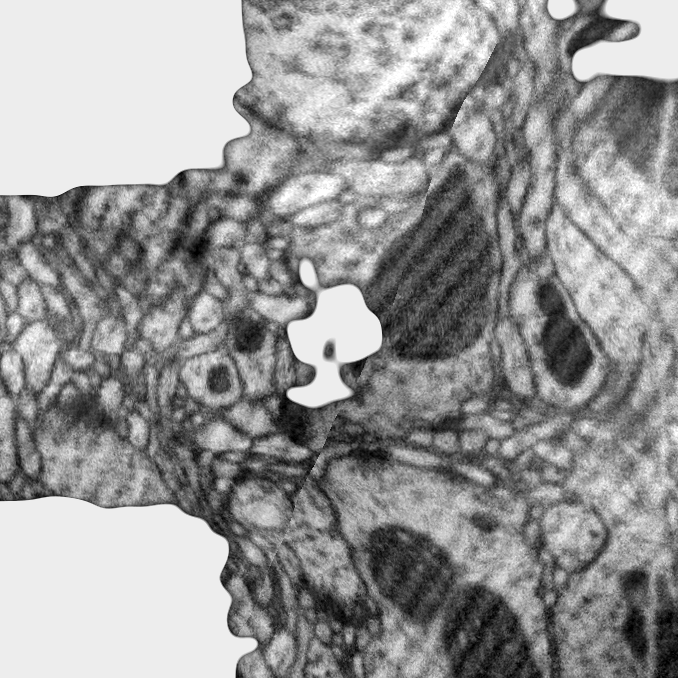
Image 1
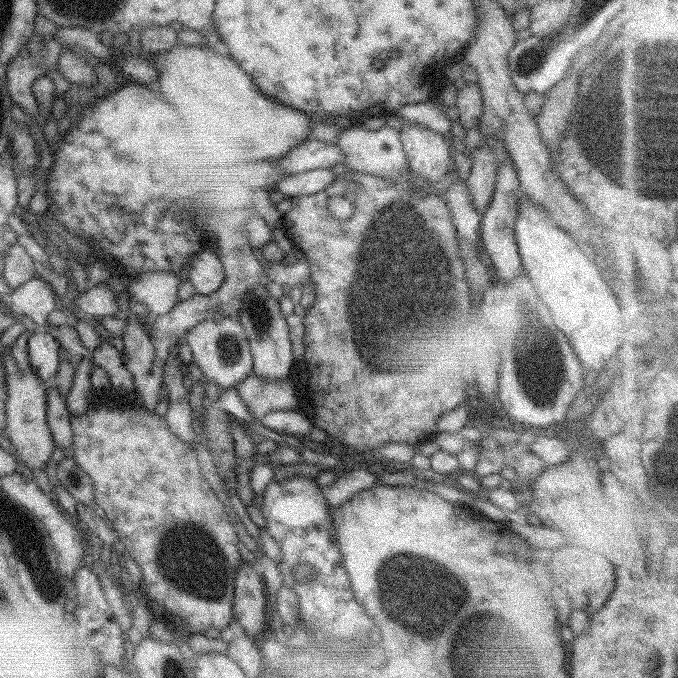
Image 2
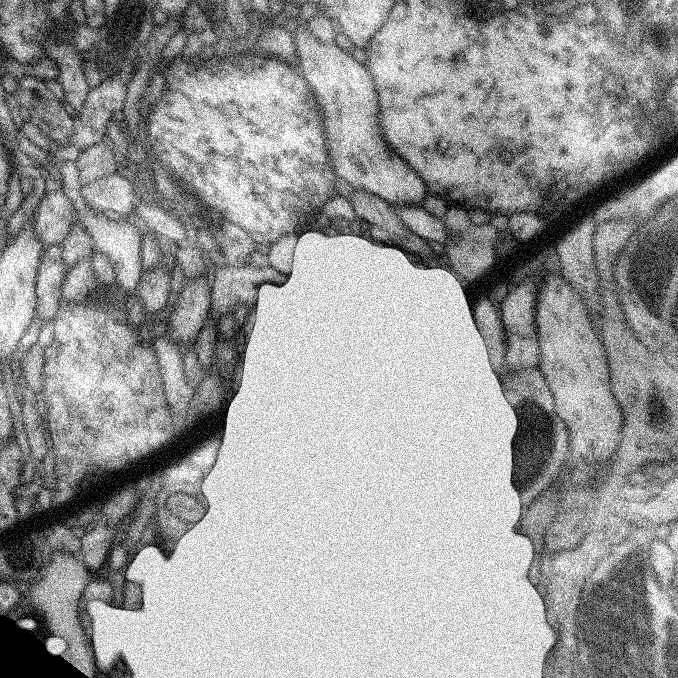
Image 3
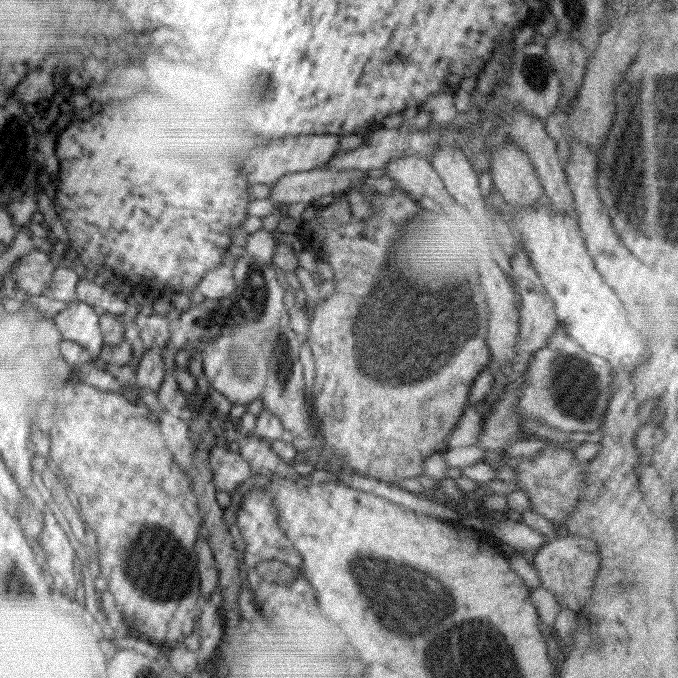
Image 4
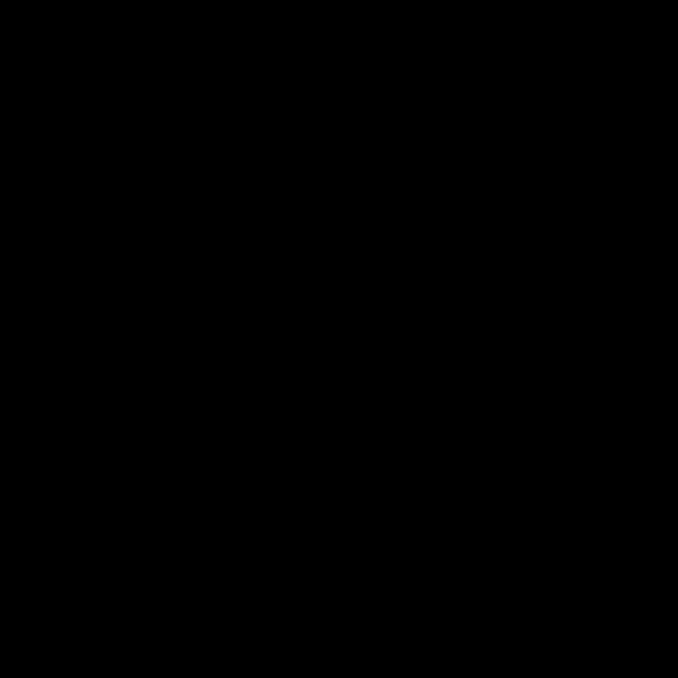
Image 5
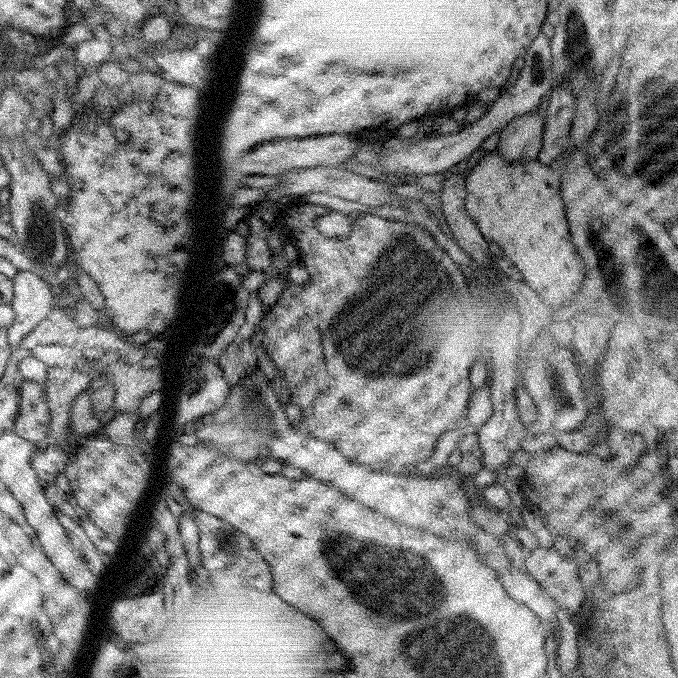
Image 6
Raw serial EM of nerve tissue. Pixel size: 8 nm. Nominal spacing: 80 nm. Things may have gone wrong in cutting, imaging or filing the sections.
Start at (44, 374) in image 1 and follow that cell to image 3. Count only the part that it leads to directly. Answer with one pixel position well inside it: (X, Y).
(112, 193)

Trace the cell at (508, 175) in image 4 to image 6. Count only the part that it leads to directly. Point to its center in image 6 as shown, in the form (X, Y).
(522, 139)

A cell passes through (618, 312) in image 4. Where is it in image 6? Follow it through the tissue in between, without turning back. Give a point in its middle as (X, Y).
(520, 205)

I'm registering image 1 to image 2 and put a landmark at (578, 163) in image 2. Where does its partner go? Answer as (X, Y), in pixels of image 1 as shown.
(610, 156)

